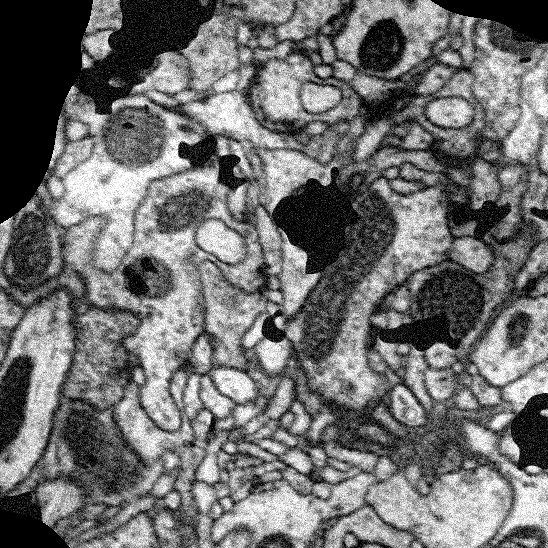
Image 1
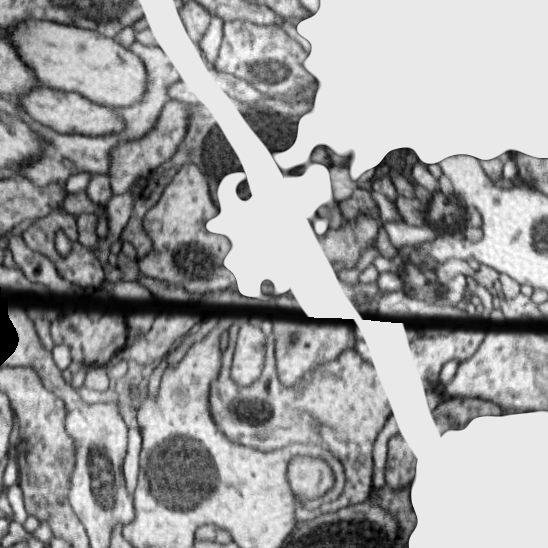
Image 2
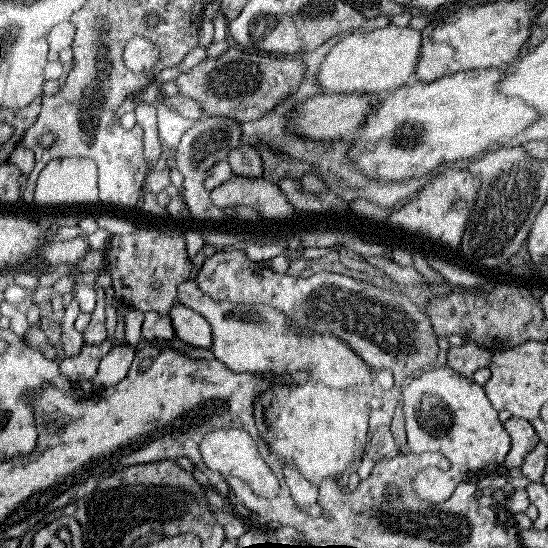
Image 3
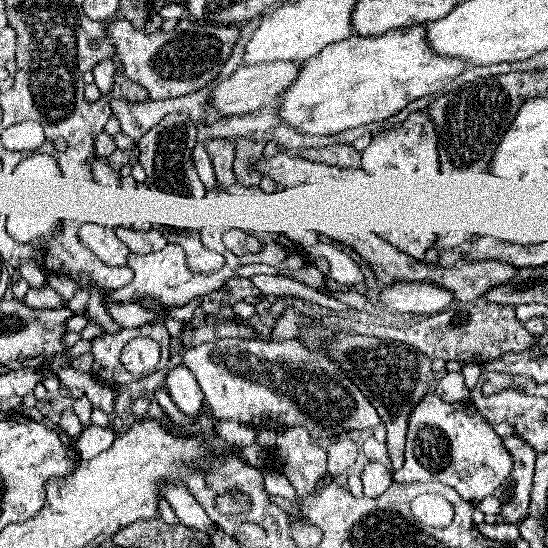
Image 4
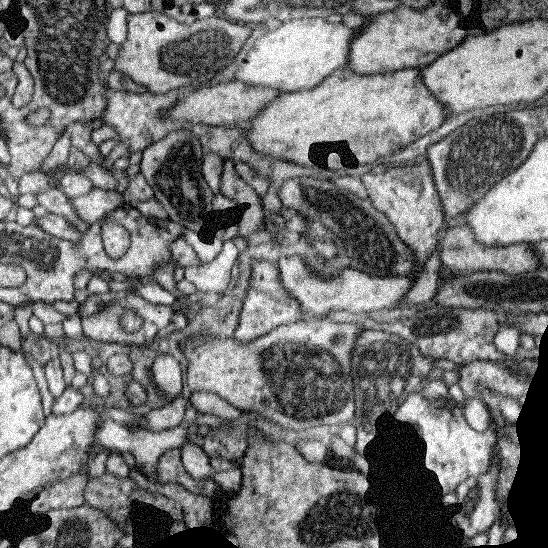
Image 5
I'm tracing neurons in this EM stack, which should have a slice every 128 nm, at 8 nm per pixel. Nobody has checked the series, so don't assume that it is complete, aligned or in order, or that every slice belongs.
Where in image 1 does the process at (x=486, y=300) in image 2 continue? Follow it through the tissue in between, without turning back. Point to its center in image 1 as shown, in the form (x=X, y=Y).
(x=279, y=449)

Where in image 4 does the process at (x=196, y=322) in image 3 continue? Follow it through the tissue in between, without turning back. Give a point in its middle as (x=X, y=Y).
(x=184, y=391)

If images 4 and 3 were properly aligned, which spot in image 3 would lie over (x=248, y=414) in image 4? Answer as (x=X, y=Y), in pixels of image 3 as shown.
(x=259, y=369)

